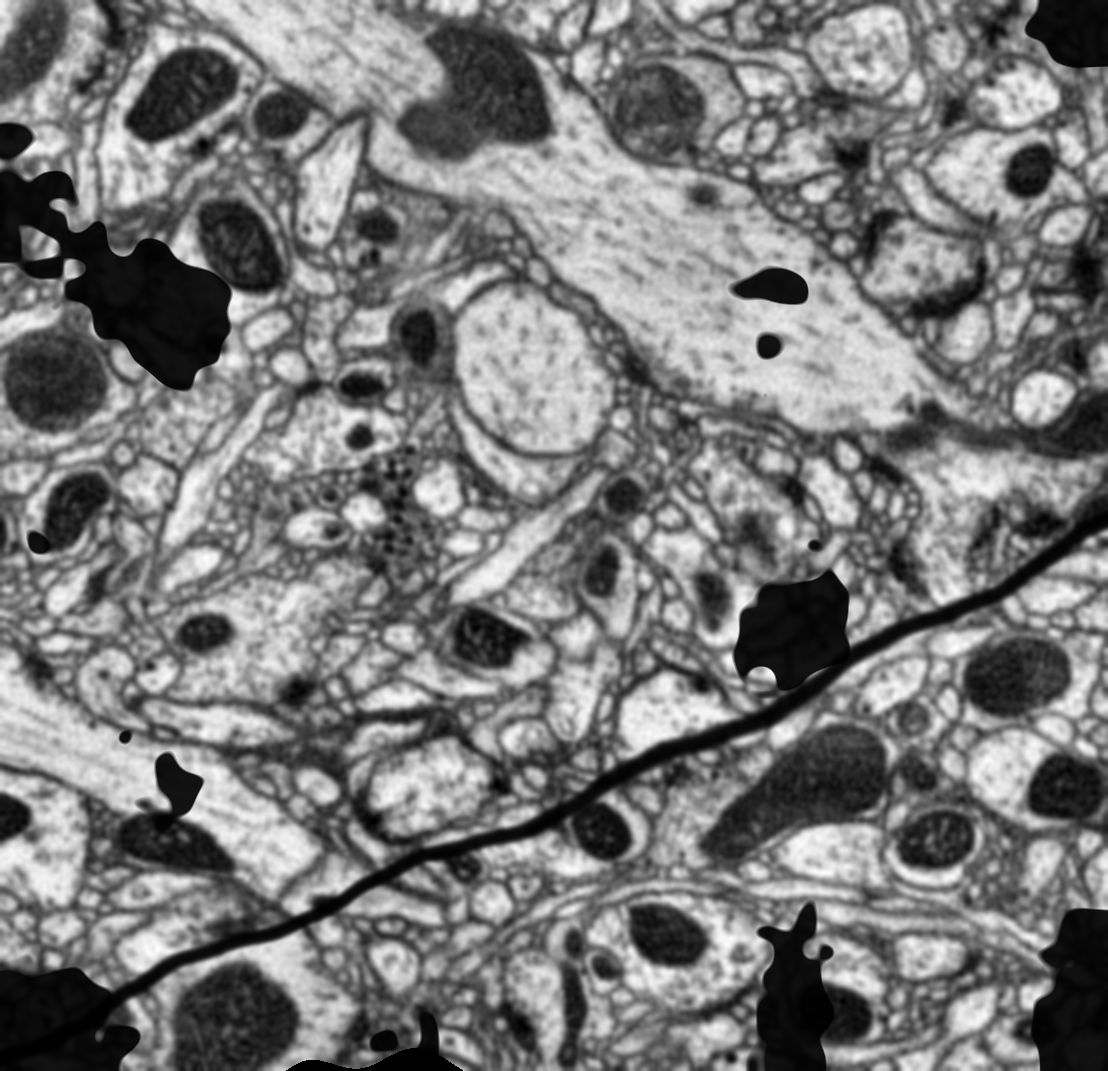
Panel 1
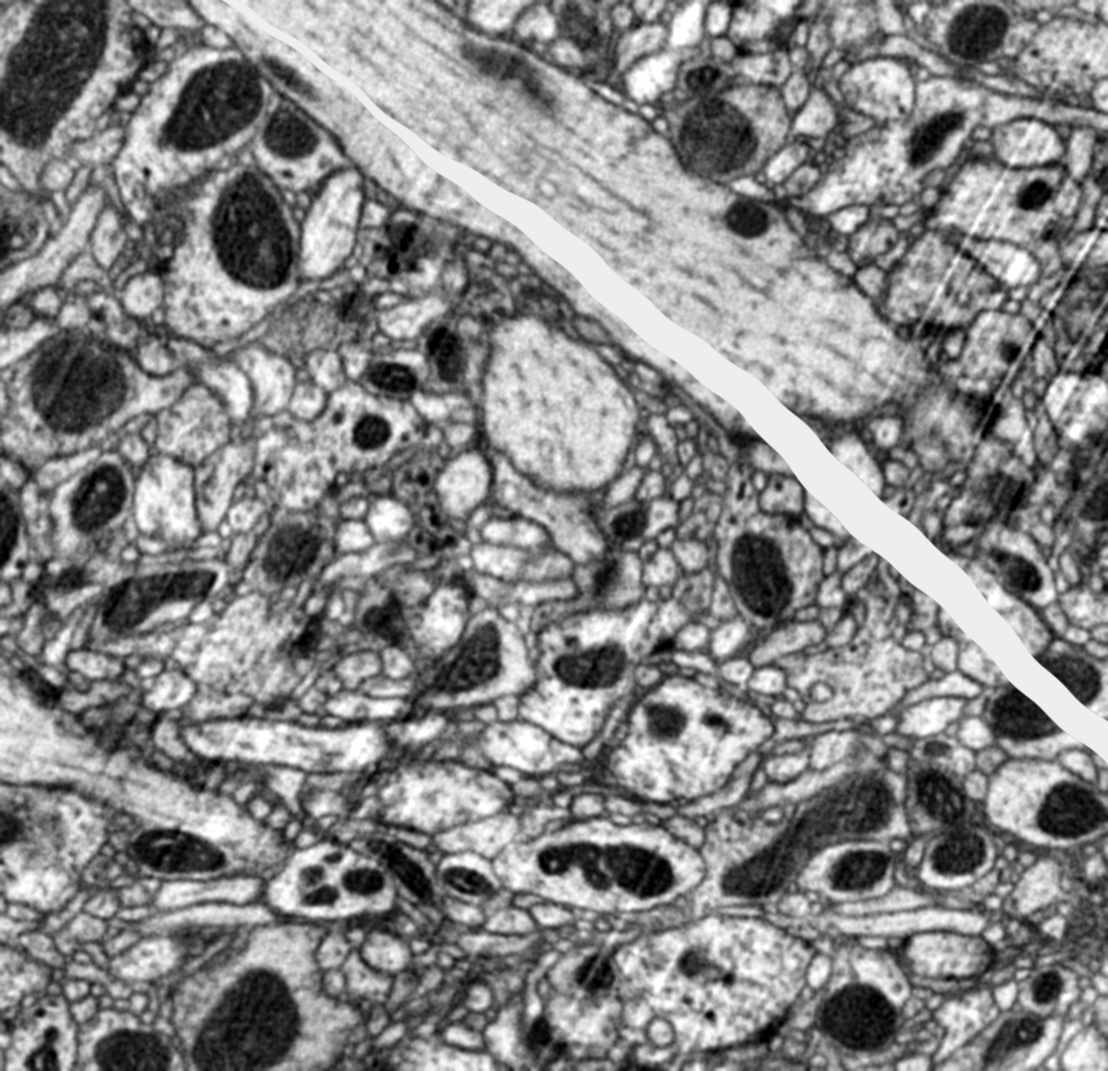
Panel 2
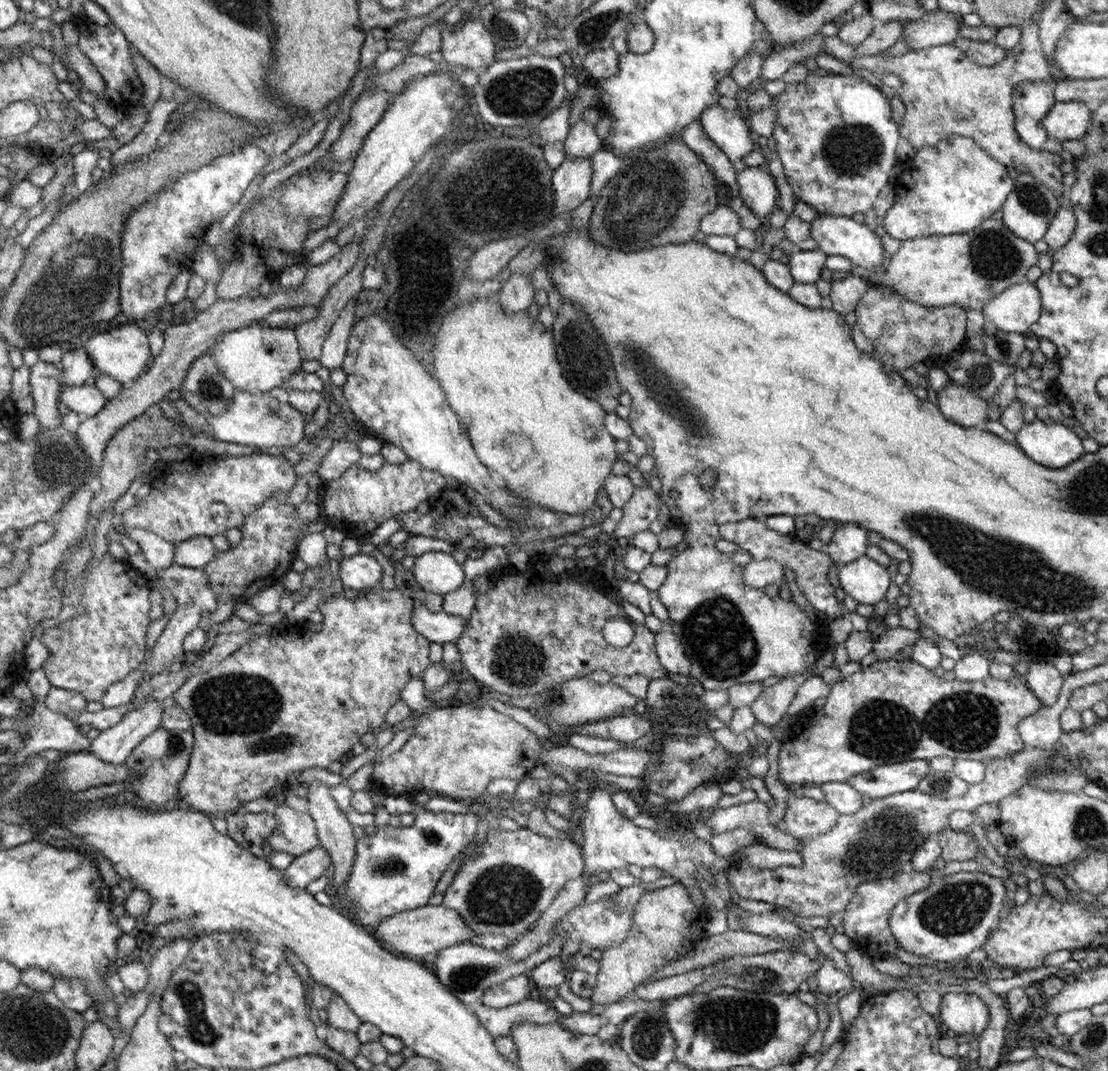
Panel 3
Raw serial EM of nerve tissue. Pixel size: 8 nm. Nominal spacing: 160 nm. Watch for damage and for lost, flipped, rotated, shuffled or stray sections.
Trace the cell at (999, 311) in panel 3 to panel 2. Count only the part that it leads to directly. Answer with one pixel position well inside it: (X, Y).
(1090, 249)

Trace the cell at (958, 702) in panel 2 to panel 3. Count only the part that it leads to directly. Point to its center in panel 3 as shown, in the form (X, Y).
(902, 777)

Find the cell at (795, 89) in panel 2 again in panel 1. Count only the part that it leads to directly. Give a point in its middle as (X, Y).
(742, 17)

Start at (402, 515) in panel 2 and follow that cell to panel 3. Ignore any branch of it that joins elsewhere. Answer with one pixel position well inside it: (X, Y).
(359, 571)

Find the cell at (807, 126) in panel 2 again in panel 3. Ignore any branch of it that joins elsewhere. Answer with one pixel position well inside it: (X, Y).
(723, 126)

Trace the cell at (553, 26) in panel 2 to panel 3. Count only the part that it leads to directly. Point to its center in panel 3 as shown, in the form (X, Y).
(472, 47)

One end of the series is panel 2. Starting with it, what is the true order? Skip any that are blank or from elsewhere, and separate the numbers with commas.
2, 1, 3

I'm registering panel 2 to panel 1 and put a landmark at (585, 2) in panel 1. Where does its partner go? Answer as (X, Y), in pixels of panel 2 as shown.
(636, 38)

